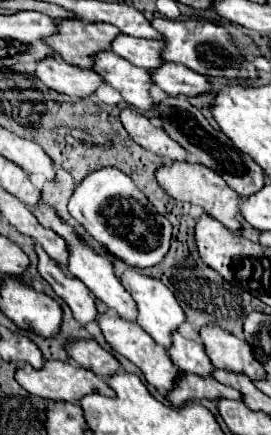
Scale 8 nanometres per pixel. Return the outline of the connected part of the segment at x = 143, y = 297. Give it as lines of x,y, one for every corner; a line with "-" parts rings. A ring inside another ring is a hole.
126,270
120,280
122,280
124,288
134,296
134,300
136,300
136,304
138,304
138,320
136,320
136,324
138,324
144,332
148,332
160,346
164,346
164,348
168,350
168,348
172,346
172,336
174,336
174,332
176,332
176,330
184,324
184,320
186,320
184,310
180,308
180,304
178,304
176,296
172,294
172,290
170,290
166,284
162,284
160,280
150,278
150,276
144,276
144,274
136,272
136,270

